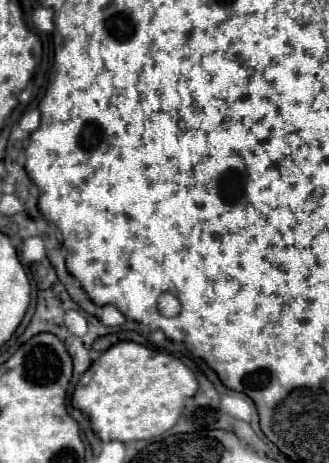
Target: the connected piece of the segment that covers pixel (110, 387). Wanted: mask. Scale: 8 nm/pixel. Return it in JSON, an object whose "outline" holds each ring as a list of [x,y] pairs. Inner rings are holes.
{"outline":[[[121,341],[83,373],[73,393],[73,405],[89,415],[101,441],[151,439],[177,423],[185,399],[193,397],[197,387],[197,377],[181,359],[133,341]]]}

